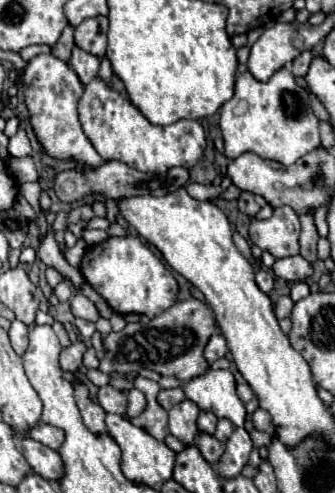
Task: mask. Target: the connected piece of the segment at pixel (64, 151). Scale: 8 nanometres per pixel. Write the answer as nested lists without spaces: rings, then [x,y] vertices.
[[[51,54],[35,56],[33,60],[27,62],[23,86],[25,86],[25,102],[31,116],[31,126],[39,142],[47,150],[47,154],[51,154],[53,158],[75,158],[85,166],[101,166],[107,162],[97,154],[97,150],[81,130],[77,116],[77,102],[83,94],[83,84],[79,76],[63,60]]]

